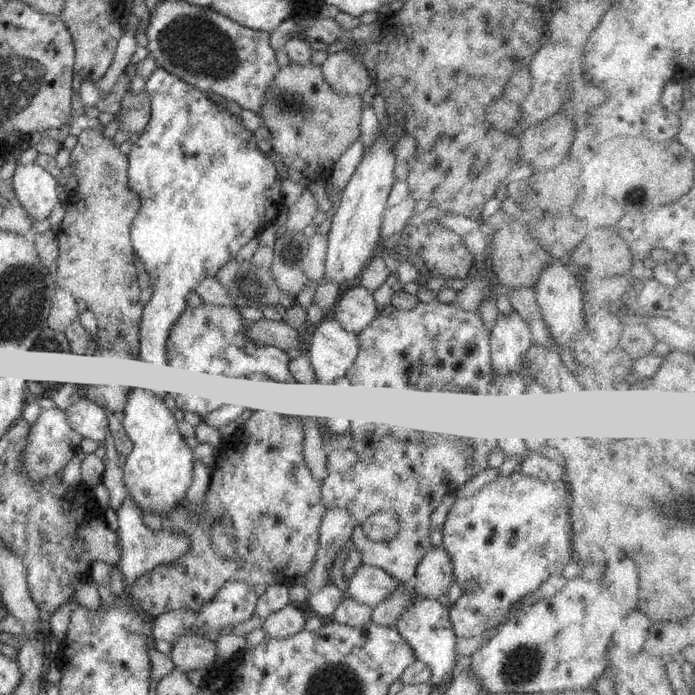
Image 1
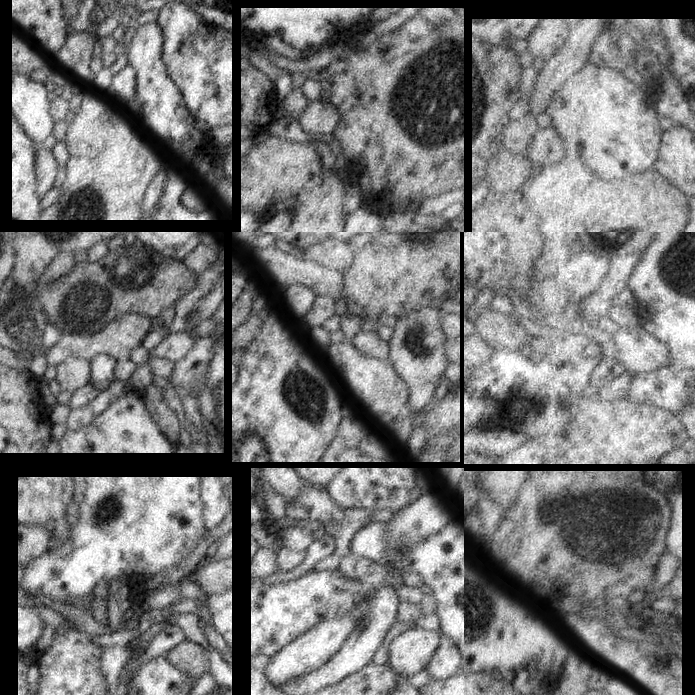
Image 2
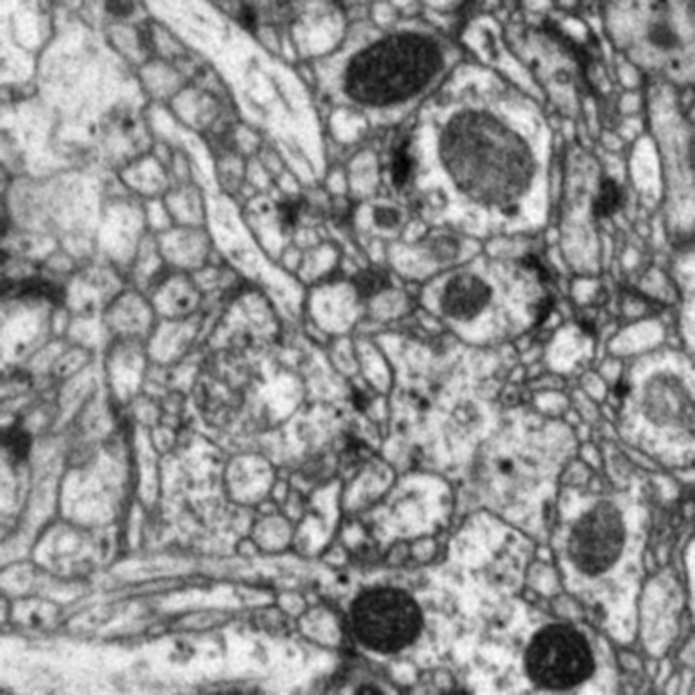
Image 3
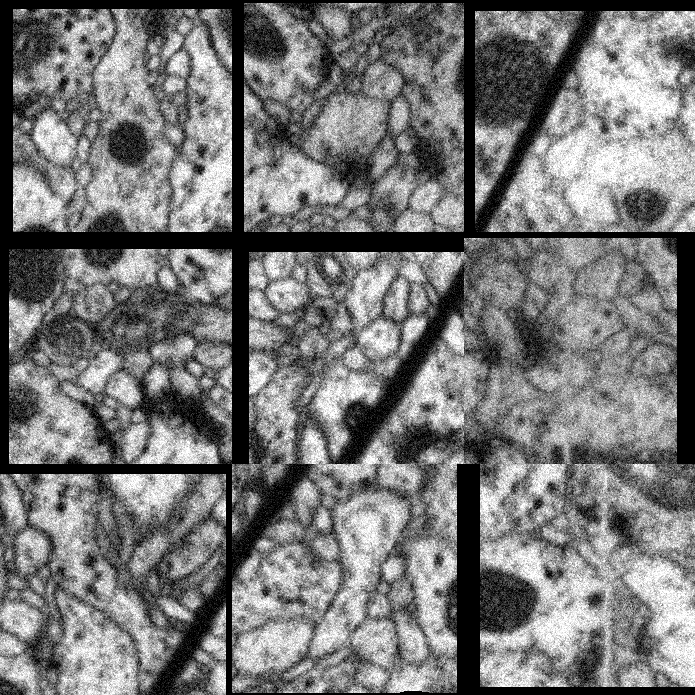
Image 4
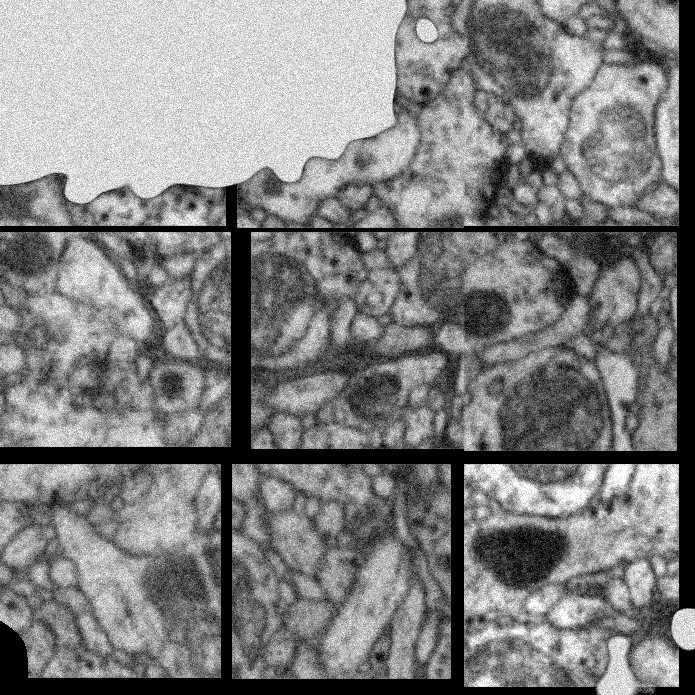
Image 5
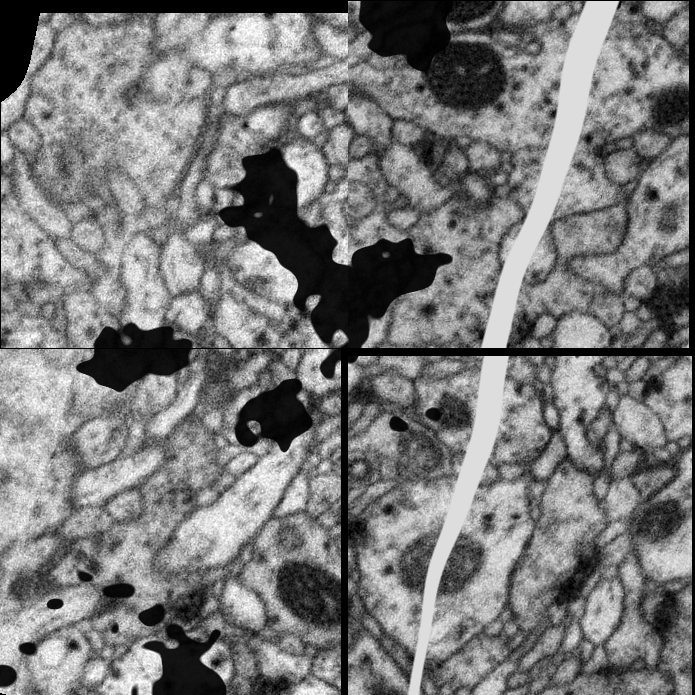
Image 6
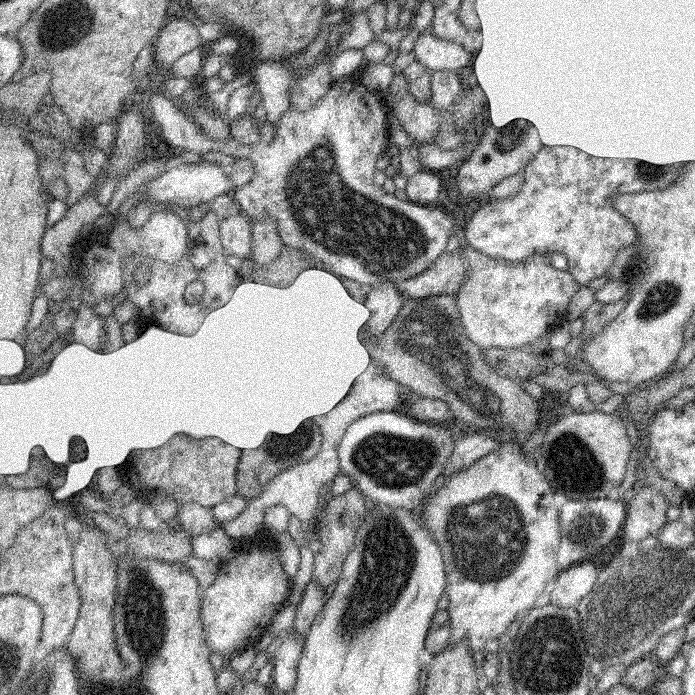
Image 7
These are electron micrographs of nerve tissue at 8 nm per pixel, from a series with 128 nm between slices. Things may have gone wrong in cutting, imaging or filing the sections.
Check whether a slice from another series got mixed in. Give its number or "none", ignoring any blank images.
7

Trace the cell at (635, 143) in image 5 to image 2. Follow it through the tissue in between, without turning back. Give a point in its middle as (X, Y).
(121, 337)

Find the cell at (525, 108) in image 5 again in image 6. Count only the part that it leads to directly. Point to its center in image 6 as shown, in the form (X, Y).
(681, 193)

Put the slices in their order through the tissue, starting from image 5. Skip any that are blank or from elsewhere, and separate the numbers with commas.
5, 3, 6, 1, 4, 2

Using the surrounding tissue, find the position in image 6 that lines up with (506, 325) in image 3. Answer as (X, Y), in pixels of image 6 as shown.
(522, 406)

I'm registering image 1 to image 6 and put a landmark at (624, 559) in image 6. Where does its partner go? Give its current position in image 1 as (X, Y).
(36, 251)

